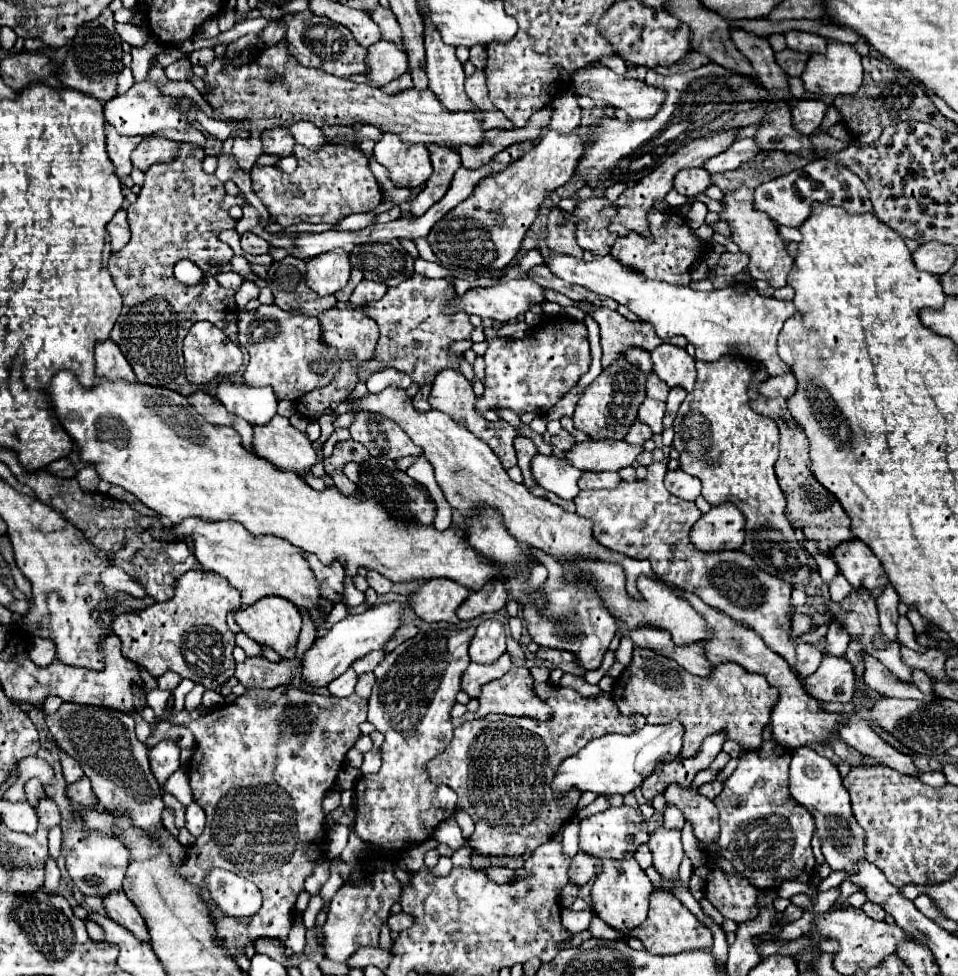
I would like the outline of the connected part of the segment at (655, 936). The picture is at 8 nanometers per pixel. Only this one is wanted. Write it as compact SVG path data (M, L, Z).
M653 890L647 920L639 928L629 932L629 936L639 938L643 942L645 950L655 956L679 954L679 952L687 952L687 950L711 950L711 946L713 946L711 930L705 928L673 894L661 892L661 890Z

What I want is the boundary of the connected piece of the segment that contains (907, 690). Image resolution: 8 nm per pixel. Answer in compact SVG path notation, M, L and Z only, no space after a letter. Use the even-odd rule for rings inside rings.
M865 654L863 680L871 690L887 698L915 698L923 702L929 702L935 698L935 694L923 694L915 684L905 684L903 680L895 678L877 658L871 658L869 654Z

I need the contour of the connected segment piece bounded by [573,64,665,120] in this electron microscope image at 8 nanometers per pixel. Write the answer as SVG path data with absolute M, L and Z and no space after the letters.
M591 64L587 68L581 68L577 72L573 72L573 90L579 96L589 96L601 104L609 104L613 108L621 108L629 114L631 120L649 120L653 118L663 100L665 100L665 90L657 88L657 86L649 86L641 80L629 80L623 76L617 76L613 70L601 66L601 64Z

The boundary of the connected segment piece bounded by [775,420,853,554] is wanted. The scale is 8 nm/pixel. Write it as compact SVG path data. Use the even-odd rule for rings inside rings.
M783 420L775 422L781 432L781 446L779 446L779 460L775 462L775 474L787 498L785 514L791 524L799 526L807 538L813 538L819 544L821 552L829 554L837 544L853 538L849 528L849 516L845 514L837 498L833 498L831 492L827 492L825 488L821 488L821 484L817 484L817 480L813 480L813 474L809 472L809 442L803 428L797 426L795 422Z

